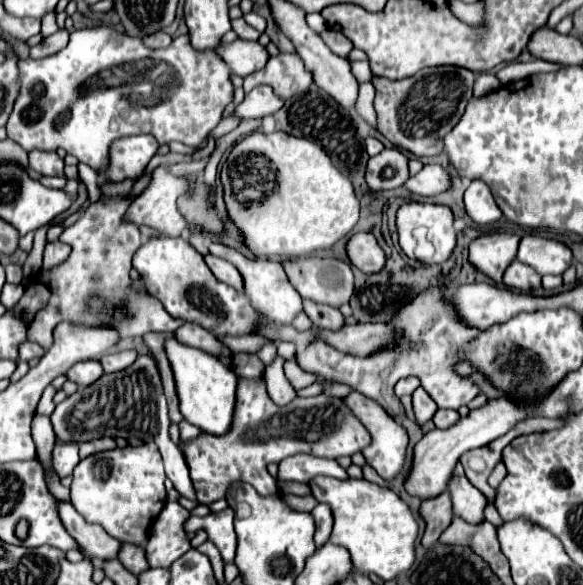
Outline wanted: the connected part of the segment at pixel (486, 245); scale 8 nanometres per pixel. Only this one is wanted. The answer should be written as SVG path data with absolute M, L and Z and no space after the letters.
M511 233L481 235L469 245L469 263L499 287L503 287L501 277L509 263L515 259L519 237Z

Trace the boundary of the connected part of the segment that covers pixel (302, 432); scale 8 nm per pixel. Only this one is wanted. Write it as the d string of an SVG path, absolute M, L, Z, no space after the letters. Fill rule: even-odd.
M241 379L239 403L235 407L235 431L231 431L231 435L215 437L203 433L199 439L185 443L187 465L199 503L209 505L217 499L225 499L231 483L239 481L253 485L255 491L263 497L279 495L277 479L269 475L267 463L281 463L285 457L295 453L309 453L325 459L351 457L353 453L361 453L371 445L367 427L359 423L359 419L351 413L349 405L341 397L299 397L293 403L279 407L269 399L263 383L257 379Z

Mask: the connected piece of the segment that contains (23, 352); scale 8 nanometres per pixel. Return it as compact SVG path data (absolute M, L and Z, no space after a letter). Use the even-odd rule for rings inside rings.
M23 341L23 343L19 345L19 359L21 359L21 361L29 361L29 359L33 359L33 357L41 357L43 353L45 353L43 347L37 345L37 343L33 343L33 341Z

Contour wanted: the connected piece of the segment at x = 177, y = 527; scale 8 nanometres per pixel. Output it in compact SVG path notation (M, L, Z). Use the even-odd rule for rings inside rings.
M167 503L159 517L155 519L155 533L147 541L145 551L151 567L171 567L173 561L183 557L191 543L185 537L183 521L189 517L189 511L179 503Z

